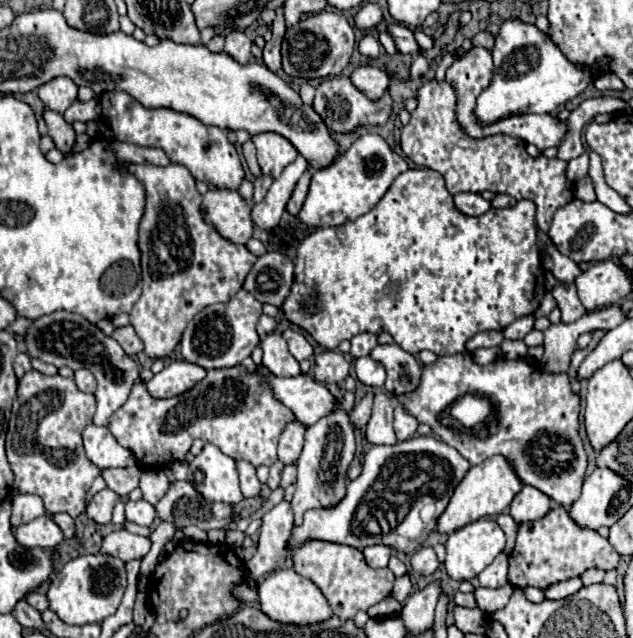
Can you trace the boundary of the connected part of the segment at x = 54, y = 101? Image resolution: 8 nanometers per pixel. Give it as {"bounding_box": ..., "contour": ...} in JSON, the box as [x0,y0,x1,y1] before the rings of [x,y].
{"bounding_box":[37,76,77,114],"contour":[[[57,76],[49,80],[49,84],[41,84],[41,88],[37,88],[37,96],[45,108],[63,114],[77,100],[77,86],[67,76]]]}

